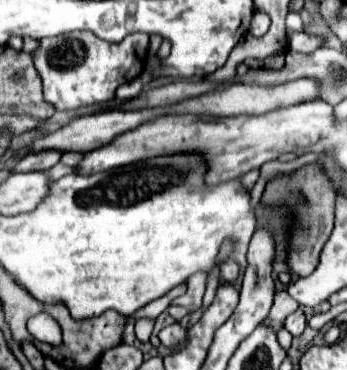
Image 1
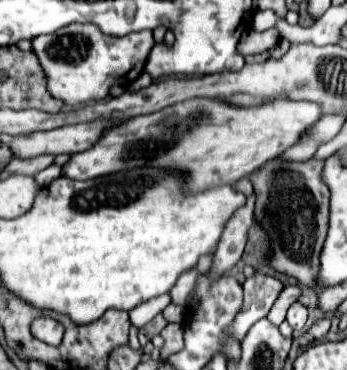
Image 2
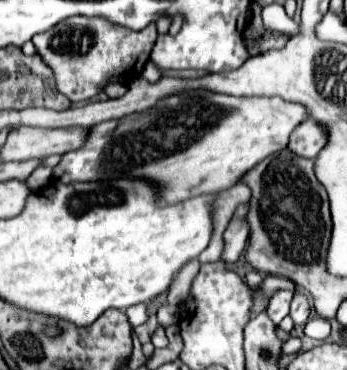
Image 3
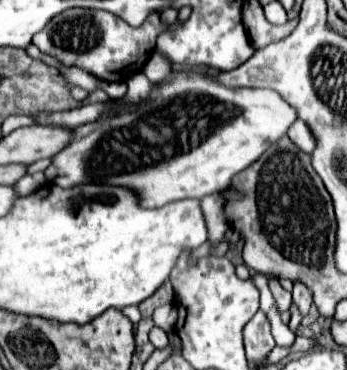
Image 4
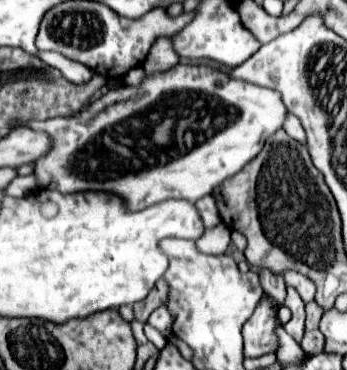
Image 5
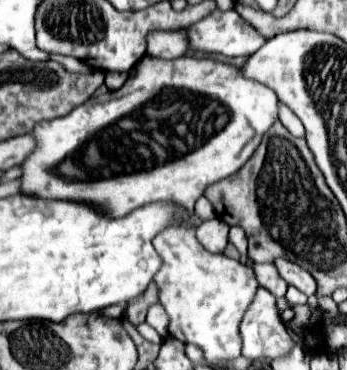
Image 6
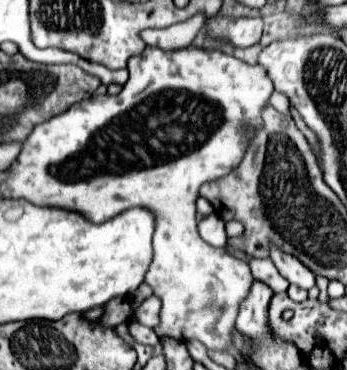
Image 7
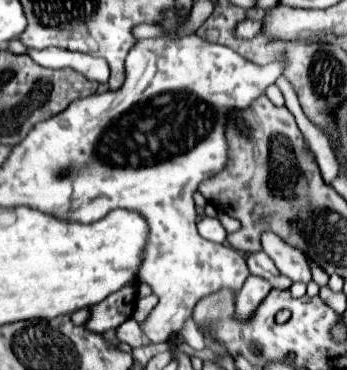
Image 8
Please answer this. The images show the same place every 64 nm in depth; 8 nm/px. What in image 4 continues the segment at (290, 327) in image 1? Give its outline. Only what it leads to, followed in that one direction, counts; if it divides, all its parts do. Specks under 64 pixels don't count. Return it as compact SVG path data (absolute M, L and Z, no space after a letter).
M294 282L294 292L292 294L294 294L294 304L298 306L300 314L306 316L310 312L310 306L312 306L312 292L304 284Z

